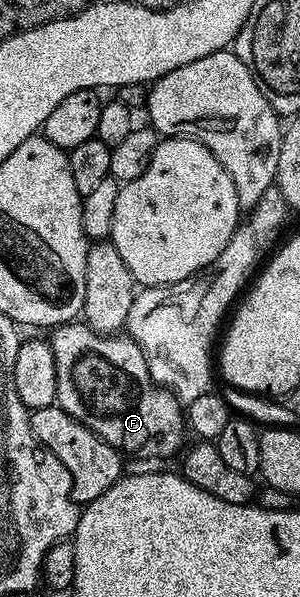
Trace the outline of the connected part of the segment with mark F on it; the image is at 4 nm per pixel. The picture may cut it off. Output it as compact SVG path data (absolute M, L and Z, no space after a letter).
M79 320L68 322L66 326L56 326L50 334L49 341L57 370L55 401L65 413L73 416L73 420L92 430L101 440L105 440L105 444L127 456L140 454L143 458L171 458L184 449L184 407L170 390L151 381L145 356L131 337L96 334Z

